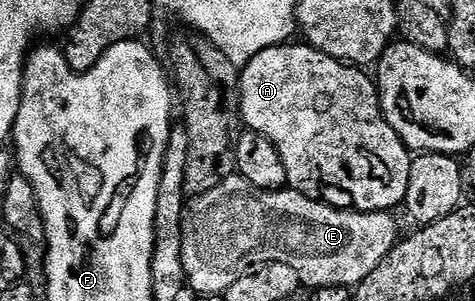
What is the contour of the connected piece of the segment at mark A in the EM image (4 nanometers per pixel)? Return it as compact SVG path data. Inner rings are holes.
M285 44L283 46L274 46L266 48L264 51L260 52L249 63L246 63L244 67L240 70L240 121L243 123L247 129L258 132L262 136L266 136L266 140L270 140L270 144L274 144L274 148L278 148L278 156L282 156L282 164L286 164L286 176L288 177L288 186L291 189L297 190L299 194L304 194L306 197L313 200L323 200L328 203L329 206L337 206L339 210L362 210L364 212L374 212L375 210L383 210L385 212L395 211L395 206L398 207L405 201L407 196L407 188L410 183L410 172L411 164L413 162L413 155L410 153L407 146L405 146L404 141L398 136L398 132L394 132L392 125L386 120L384 115L384 110L380 107L380 92L377 83L365 72L361 67L351 65L347 62L339 62L334 56L326 56L321 50L315 50L314 47L307 44L299 44L300 46L292 46L293 44Z

